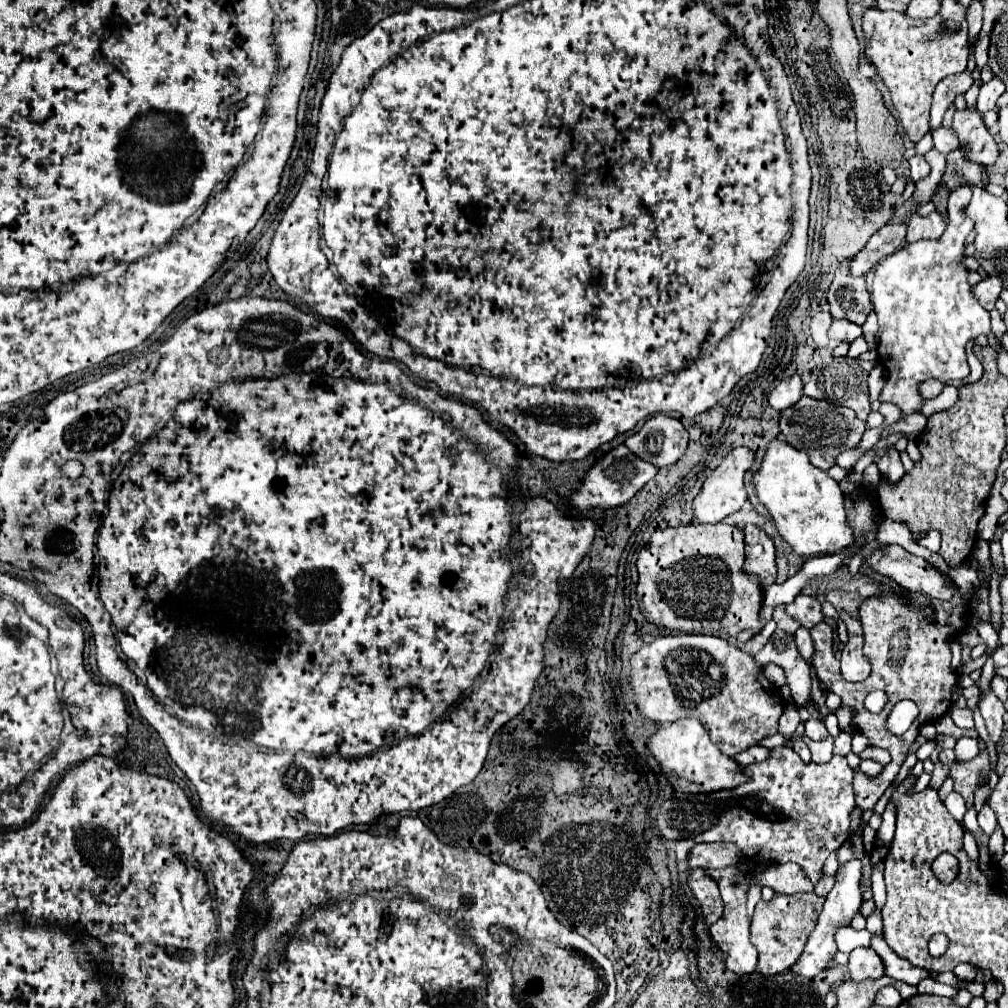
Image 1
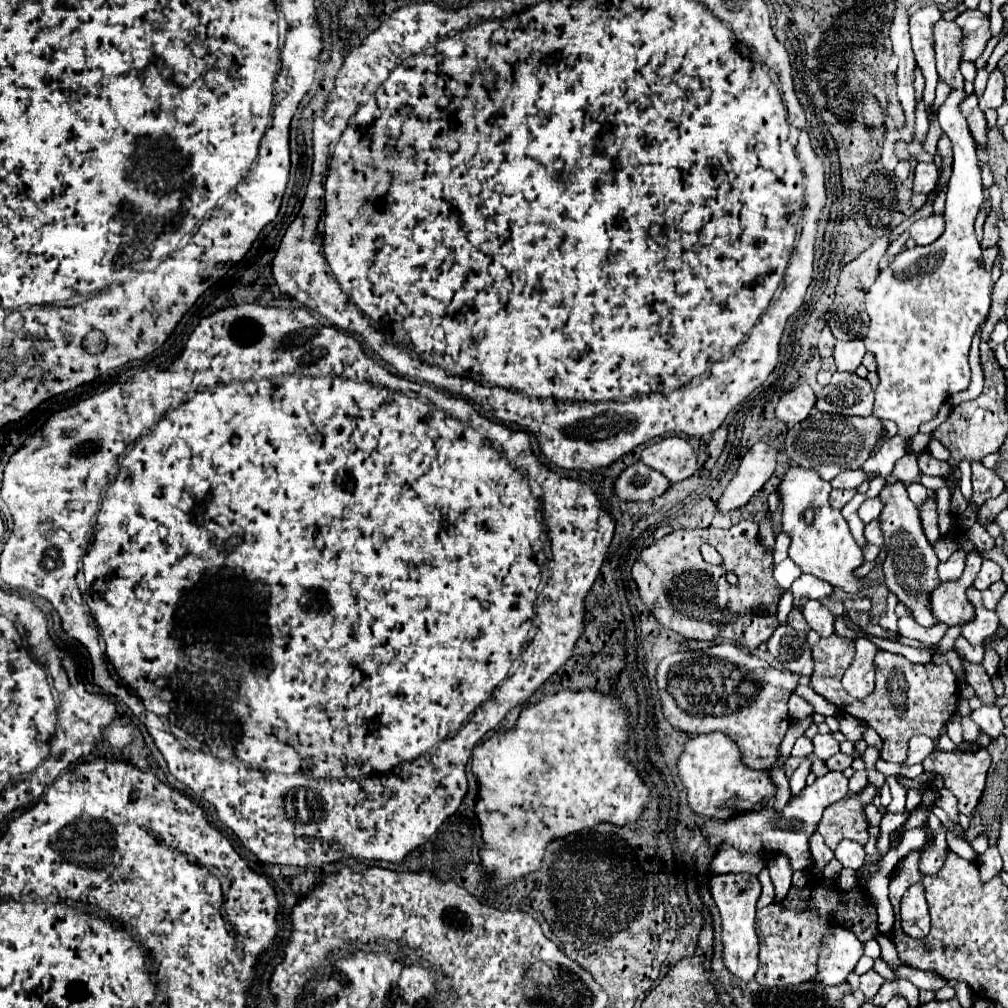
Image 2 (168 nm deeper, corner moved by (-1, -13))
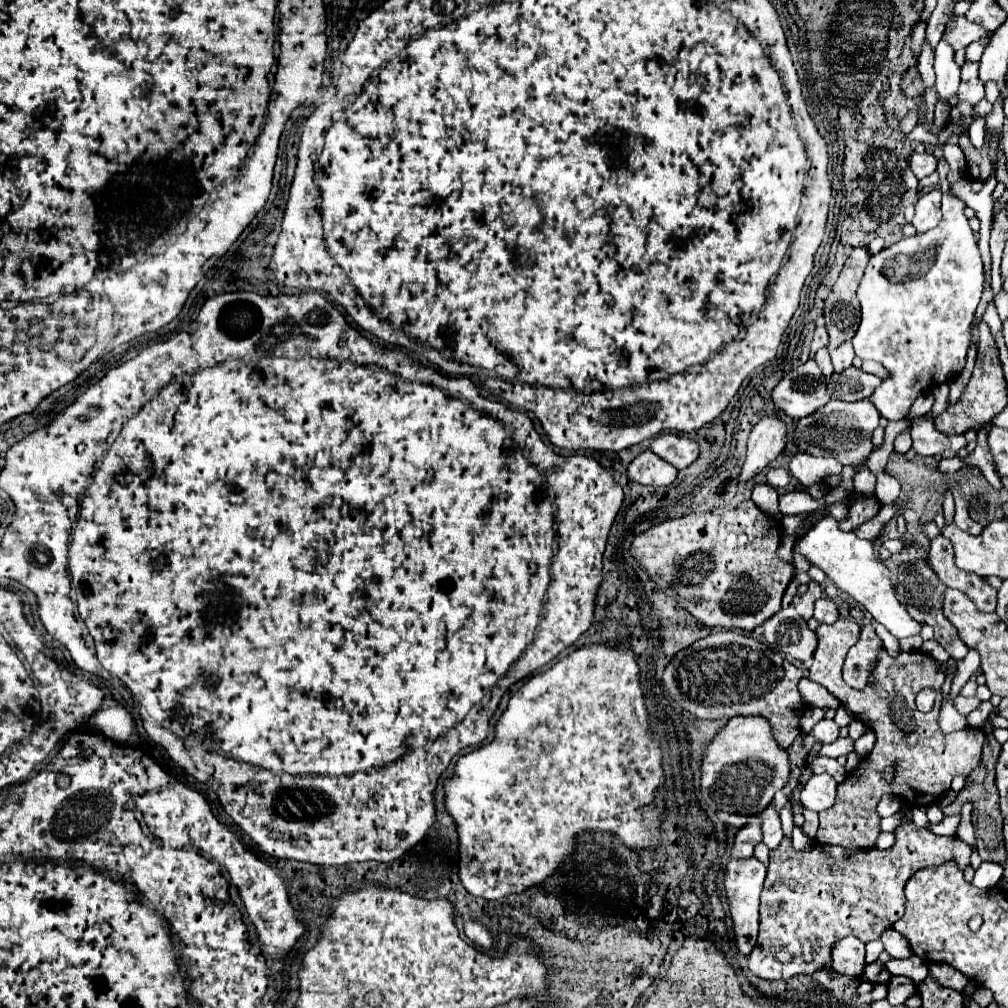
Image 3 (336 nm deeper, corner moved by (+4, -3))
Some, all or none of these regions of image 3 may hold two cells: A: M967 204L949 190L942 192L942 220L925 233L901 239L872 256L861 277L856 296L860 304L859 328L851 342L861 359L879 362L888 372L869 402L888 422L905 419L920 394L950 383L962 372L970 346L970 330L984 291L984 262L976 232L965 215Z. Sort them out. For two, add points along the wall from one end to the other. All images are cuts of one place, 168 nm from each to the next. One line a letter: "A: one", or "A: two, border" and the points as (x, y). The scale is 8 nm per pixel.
A: one

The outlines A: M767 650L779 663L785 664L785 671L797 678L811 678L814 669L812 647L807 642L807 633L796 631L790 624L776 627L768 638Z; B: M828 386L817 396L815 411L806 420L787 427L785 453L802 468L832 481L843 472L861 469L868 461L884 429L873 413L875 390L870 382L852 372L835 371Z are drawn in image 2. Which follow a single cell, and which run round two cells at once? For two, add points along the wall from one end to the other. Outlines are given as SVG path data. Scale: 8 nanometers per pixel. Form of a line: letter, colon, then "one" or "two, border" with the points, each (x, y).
A: one
B: two, border (815, 409), (844, 415), (869, 415), (872, 413)

